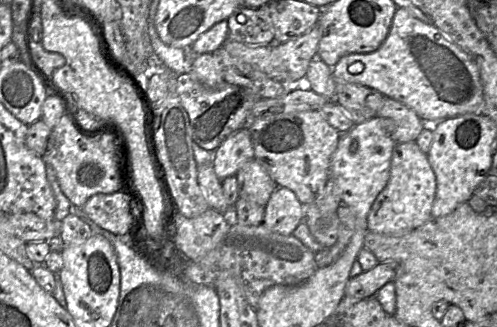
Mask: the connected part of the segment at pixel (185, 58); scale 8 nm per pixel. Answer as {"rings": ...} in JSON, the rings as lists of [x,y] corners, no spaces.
{"rings":[[[154,22],[147,23],[147,33],[155,54],[169,70],[178,75],[190,72],[192,64],[190,48],[175,48],[163,43],[158,36]]]}

